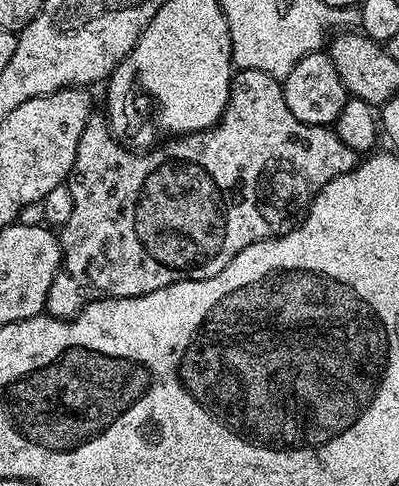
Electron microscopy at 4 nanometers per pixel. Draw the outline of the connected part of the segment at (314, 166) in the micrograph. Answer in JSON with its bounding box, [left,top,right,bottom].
[46,70,357,318]

